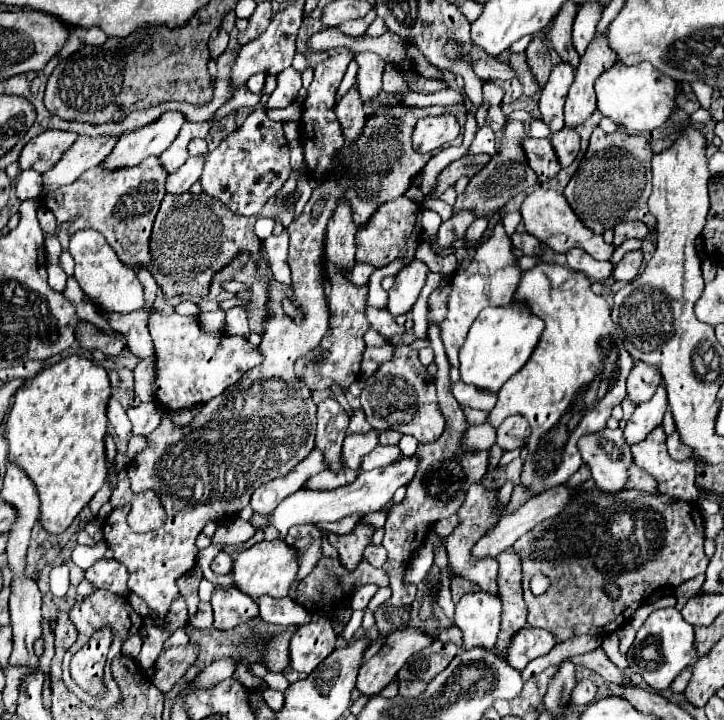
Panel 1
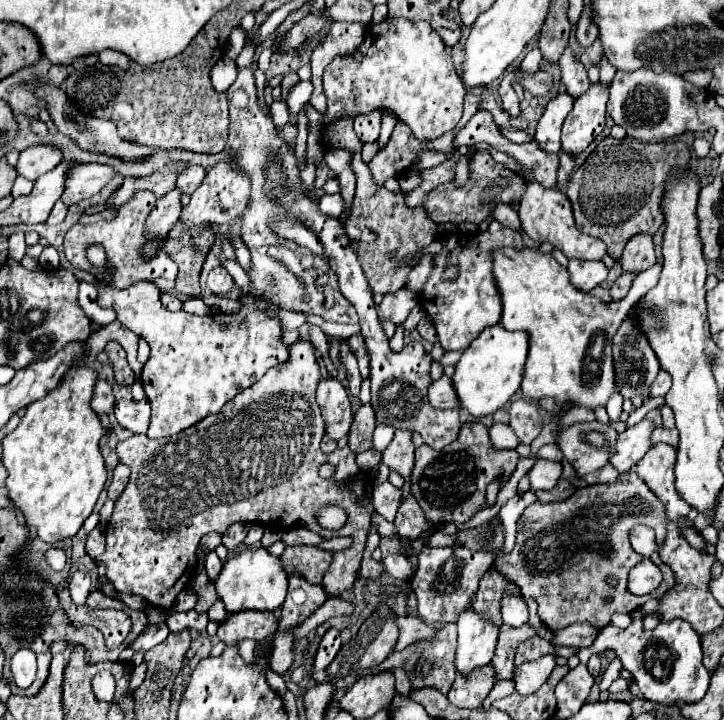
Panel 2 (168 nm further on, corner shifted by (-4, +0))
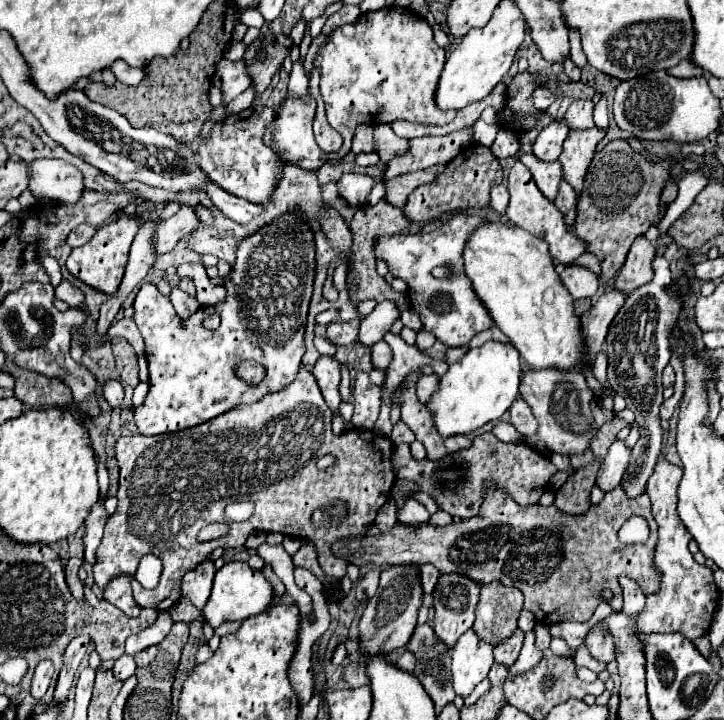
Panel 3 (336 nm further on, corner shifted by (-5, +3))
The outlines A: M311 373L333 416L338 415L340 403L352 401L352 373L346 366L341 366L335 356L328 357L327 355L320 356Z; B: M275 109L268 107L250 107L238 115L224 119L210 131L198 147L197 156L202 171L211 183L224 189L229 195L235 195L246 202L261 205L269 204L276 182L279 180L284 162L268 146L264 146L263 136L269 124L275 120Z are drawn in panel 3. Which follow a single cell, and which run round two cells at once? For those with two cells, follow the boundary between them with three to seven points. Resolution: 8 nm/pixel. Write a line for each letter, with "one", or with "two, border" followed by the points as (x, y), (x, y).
A: two, border (341, 366), (338, 392), (342, 400)
B: one

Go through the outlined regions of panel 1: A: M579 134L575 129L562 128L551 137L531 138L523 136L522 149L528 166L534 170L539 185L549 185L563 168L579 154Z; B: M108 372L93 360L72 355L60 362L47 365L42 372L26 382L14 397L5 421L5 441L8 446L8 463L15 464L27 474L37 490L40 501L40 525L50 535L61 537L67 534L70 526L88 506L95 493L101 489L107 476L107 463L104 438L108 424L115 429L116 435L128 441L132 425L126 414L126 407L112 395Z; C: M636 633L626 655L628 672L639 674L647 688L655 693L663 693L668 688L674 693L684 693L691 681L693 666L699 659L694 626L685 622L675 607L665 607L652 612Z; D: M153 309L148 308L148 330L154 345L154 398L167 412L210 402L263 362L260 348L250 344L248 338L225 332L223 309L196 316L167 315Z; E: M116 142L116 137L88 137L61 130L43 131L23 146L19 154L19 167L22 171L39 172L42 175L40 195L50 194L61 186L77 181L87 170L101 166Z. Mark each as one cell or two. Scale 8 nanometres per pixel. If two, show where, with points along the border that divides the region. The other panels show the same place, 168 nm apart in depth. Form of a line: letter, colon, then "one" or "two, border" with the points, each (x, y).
A: two, border (550, 137), (550, 144), (561, 169)
B: two, border (111, 394), (106, 400), (105, 412), (106, 420), (109, 423)
C: two, border (692, 667), (688, 666), (669, 685), (670, 687)
D: two, border (198, 315), (199, 324), (205, 330), (223, 330)
E: two, border (78, 135), (62, 153), (62, 156), (42, 175)

